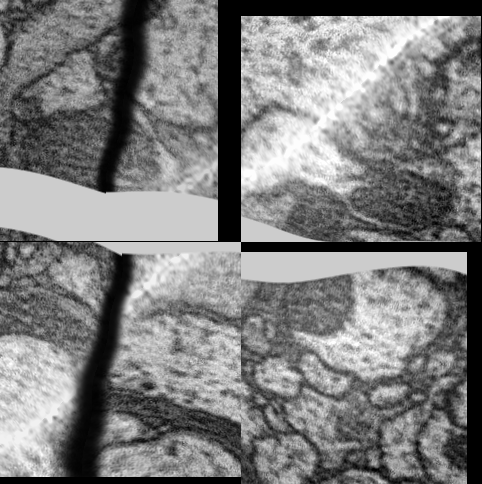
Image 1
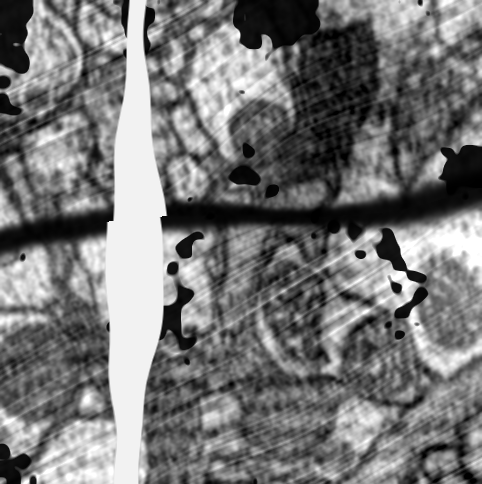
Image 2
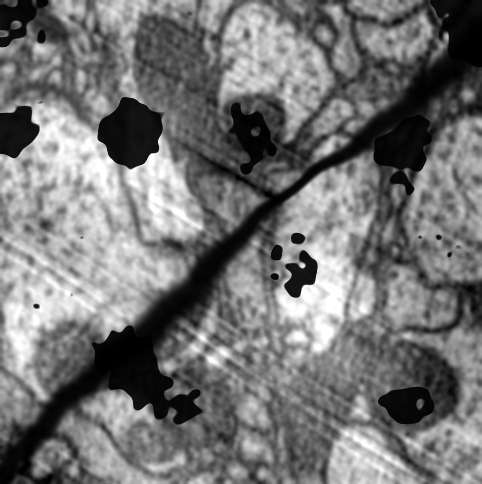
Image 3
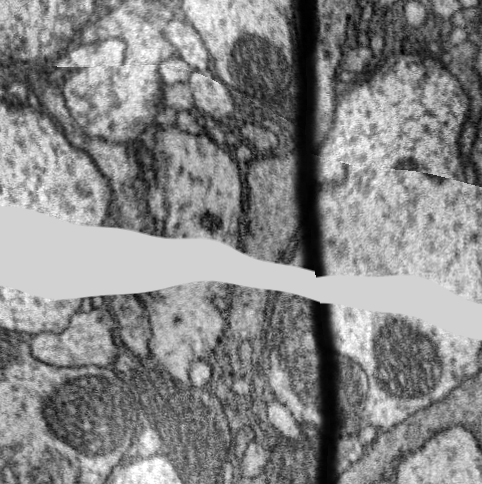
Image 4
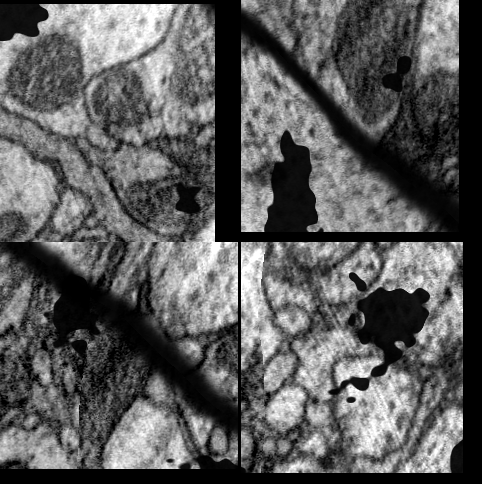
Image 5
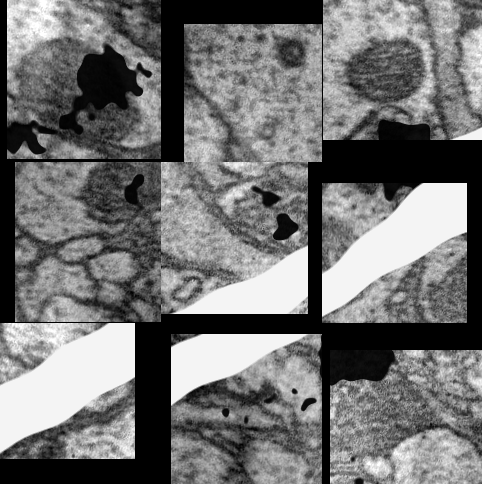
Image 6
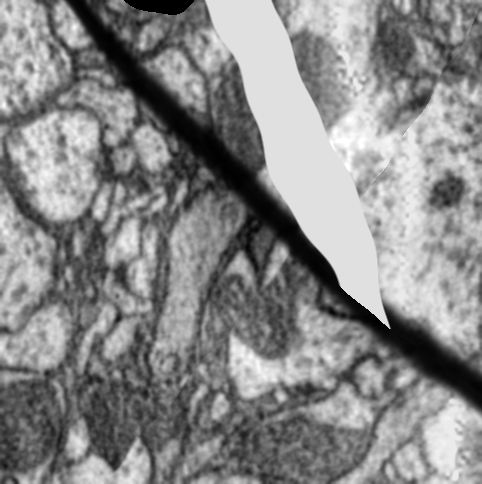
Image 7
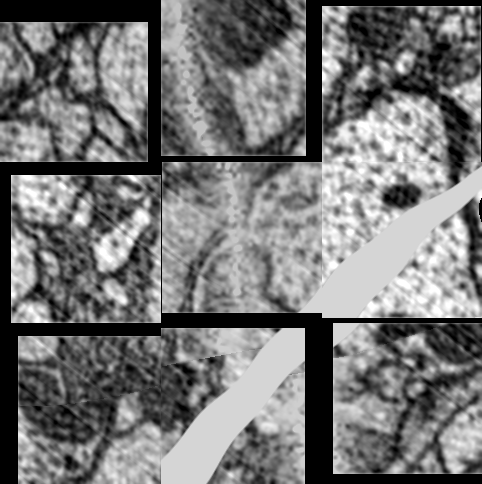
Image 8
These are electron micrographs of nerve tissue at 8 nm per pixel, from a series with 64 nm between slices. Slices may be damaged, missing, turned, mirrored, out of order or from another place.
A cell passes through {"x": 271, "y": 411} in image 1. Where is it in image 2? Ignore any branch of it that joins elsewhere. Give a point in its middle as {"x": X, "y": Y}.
{"x": 107, "y": 179}

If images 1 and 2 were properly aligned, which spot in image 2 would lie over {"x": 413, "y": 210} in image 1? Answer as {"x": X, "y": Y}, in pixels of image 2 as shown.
{"x": 329, "y": 69}

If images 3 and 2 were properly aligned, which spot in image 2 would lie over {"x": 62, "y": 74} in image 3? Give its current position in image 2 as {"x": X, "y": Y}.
{"x": 463, "y": 87}

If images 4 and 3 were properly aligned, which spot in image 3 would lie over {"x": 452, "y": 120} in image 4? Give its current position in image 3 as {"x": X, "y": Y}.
{"x": 5, "y": 171}

